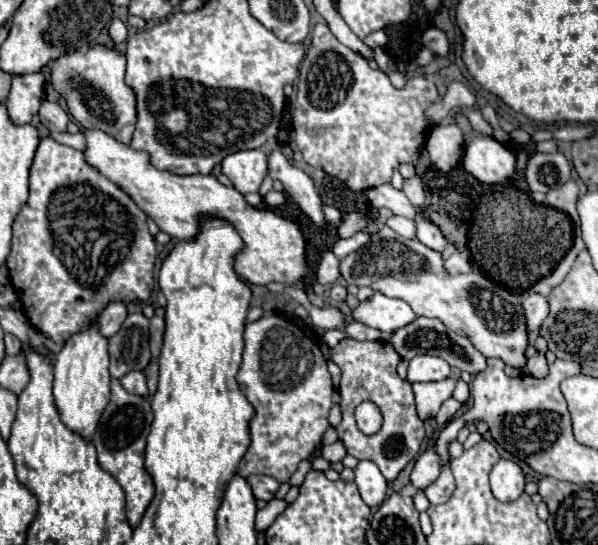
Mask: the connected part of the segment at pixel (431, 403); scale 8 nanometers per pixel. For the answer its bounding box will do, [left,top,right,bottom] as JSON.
[412,377,456,419]

